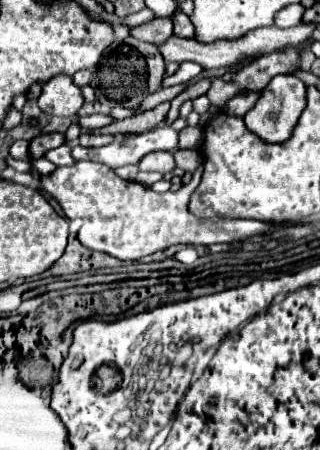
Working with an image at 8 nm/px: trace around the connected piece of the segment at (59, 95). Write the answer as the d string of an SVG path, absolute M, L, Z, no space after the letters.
M56 75L52 77L52 81L46 81L42 85L42 95L38 99L38 105L48 115L74 117L78 109L84 105L84 97L82 91L74 85L72 77Z

